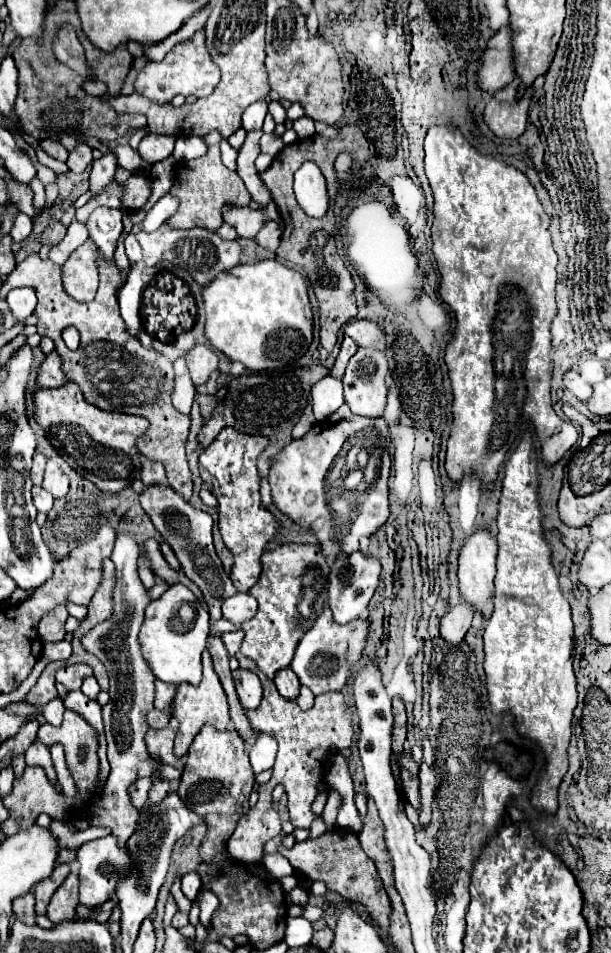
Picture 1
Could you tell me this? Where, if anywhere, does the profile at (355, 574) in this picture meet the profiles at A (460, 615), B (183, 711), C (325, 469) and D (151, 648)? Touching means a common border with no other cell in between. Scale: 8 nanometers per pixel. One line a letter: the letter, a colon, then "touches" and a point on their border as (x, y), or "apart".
A: apart
B: apart
C: touches (344, 556)
D: apart

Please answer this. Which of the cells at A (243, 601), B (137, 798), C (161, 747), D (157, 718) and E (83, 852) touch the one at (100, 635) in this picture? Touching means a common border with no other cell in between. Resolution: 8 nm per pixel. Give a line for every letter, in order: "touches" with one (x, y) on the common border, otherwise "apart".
A: apart
B: touches (128, 791)
C: touches (145, 741)
D: touches (145, 718)
E: touches (117, 840)

